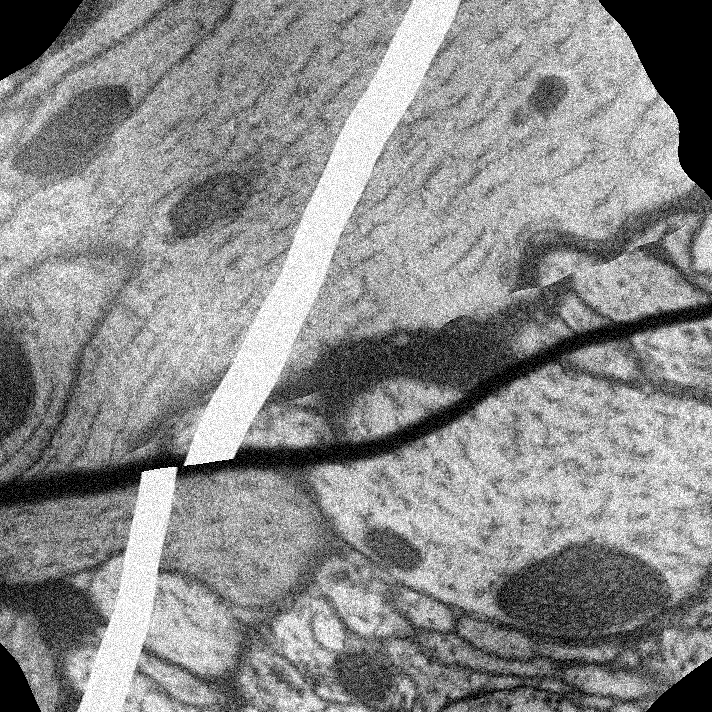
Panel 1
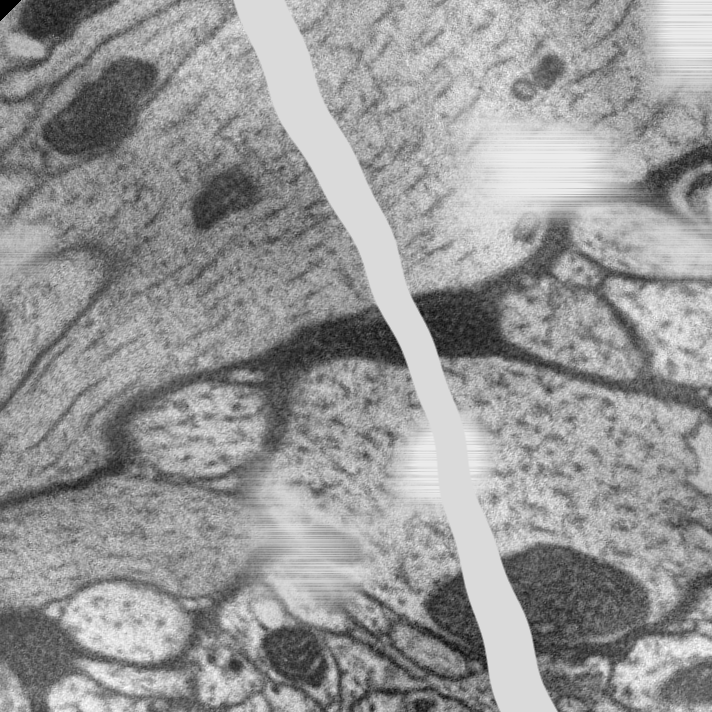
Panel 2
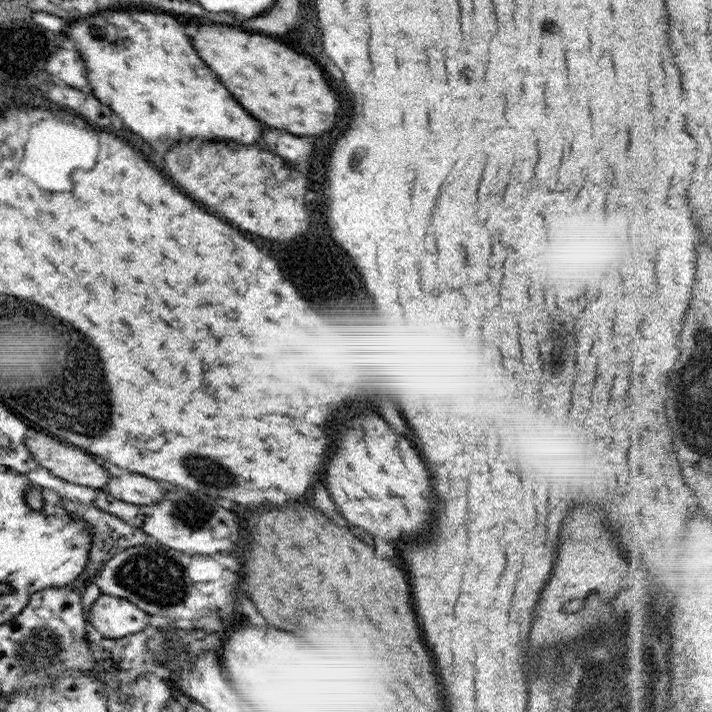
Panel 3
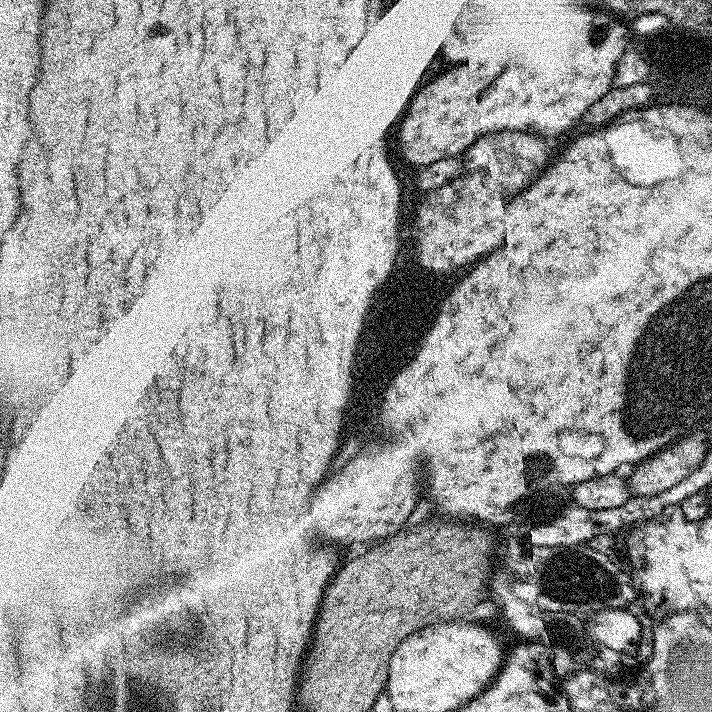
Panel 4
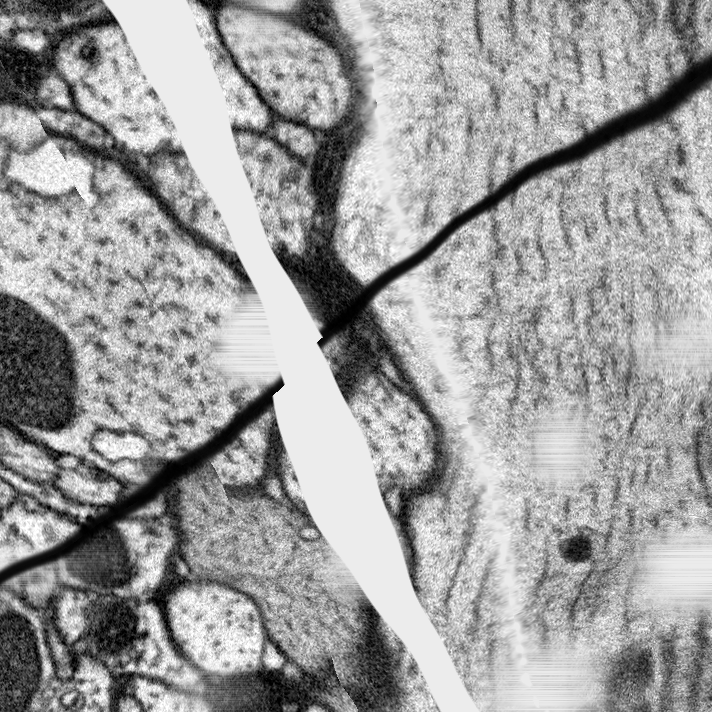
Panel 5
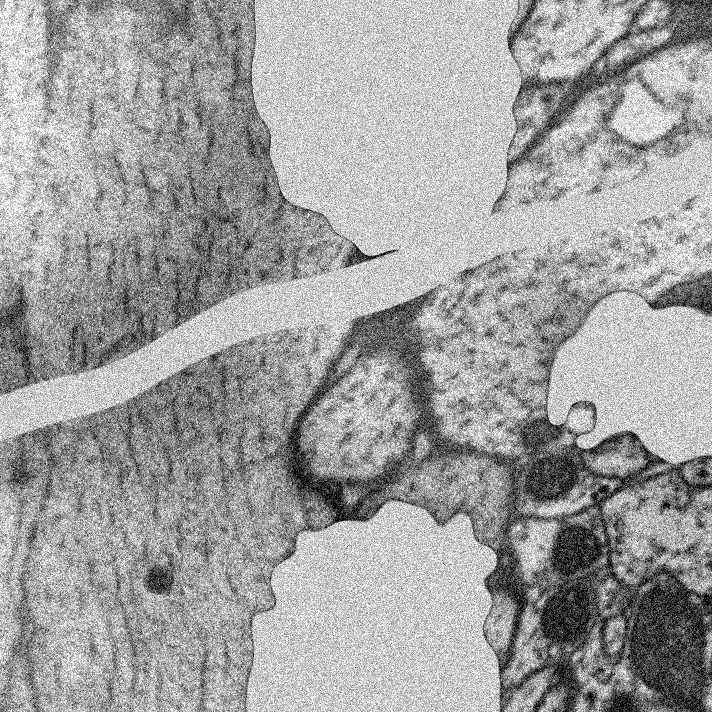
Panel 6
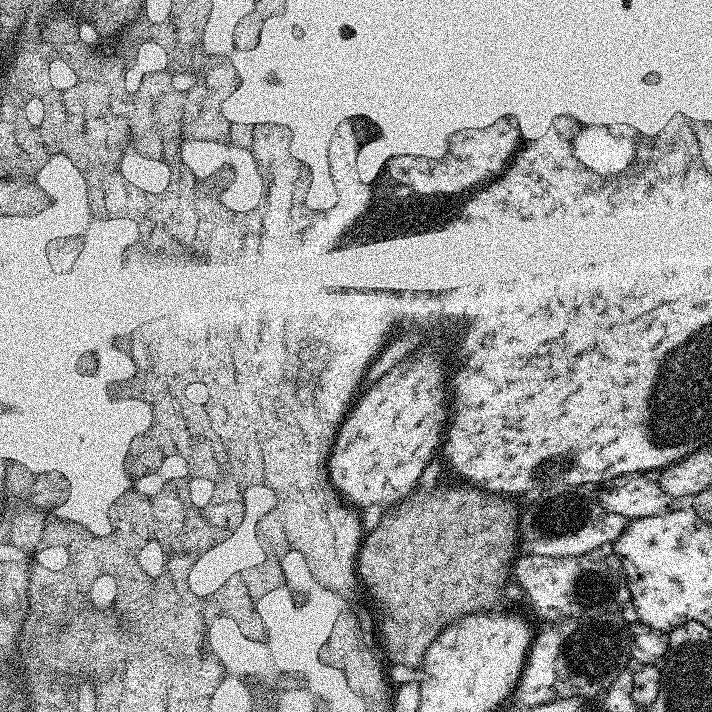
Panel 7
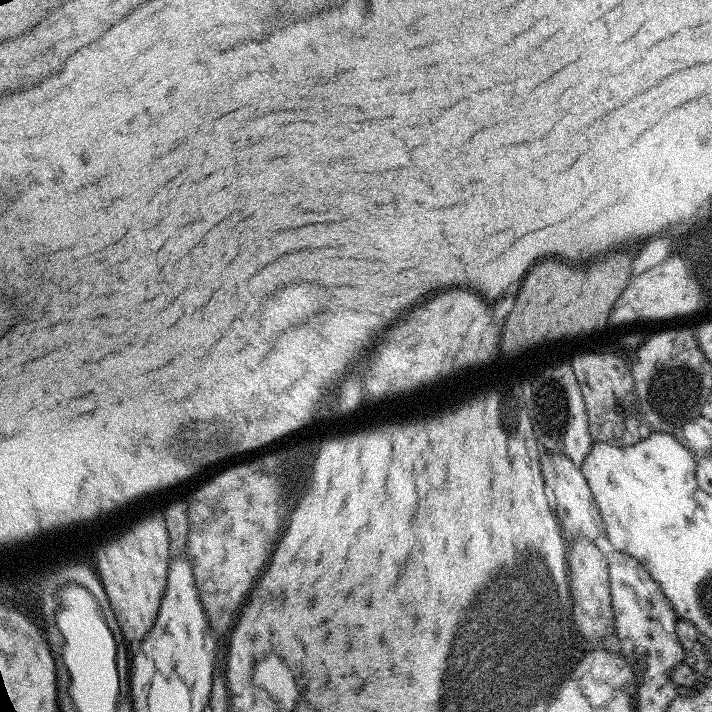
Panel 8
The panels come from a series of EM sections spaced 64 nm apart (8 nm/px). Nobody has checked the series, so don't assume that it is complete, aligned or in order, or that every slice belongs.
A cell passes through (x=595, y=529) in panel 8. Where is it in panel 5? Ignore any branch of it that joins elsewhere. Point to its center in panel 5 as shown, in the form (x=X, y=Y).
(x=91, y=486)

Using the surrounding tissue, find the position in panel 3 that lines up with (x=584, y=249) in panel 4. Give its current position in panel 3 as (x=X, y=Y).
(x=131, y=256)

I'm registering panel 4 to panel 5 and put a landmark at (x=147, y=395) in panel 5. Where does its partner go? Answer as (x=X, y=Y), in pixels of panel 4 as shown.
(x=561, y=381)

